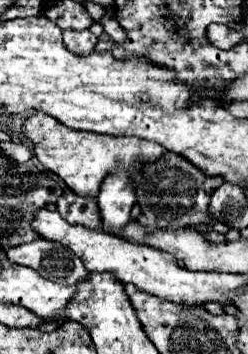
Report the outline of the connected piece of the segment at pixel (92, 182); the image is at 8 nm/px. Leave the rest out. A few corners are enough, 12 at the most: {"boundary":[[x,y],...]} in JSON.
{"boundary":[[33,112],[23,136],[45,170],[95,198],[101,180],[163,148],[135,136],[73,132]]}

